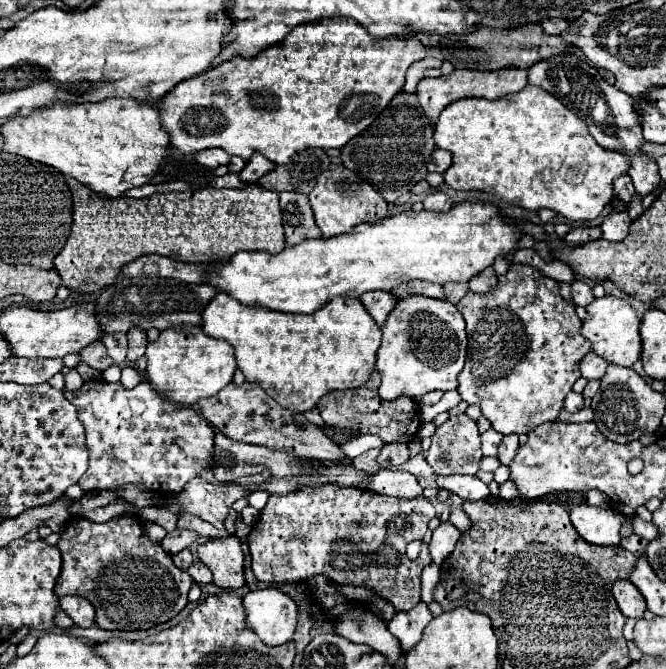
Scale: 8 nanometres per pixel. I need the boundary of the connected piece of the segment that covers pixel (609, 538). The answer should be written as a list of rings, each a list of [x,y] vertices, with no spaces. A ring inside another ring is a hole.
[[[589,504],[571,508],[571,524],[577,534],[595,546],[619,546],[619,530],[623,526],[623,514],[613,508],[597,508]]]

